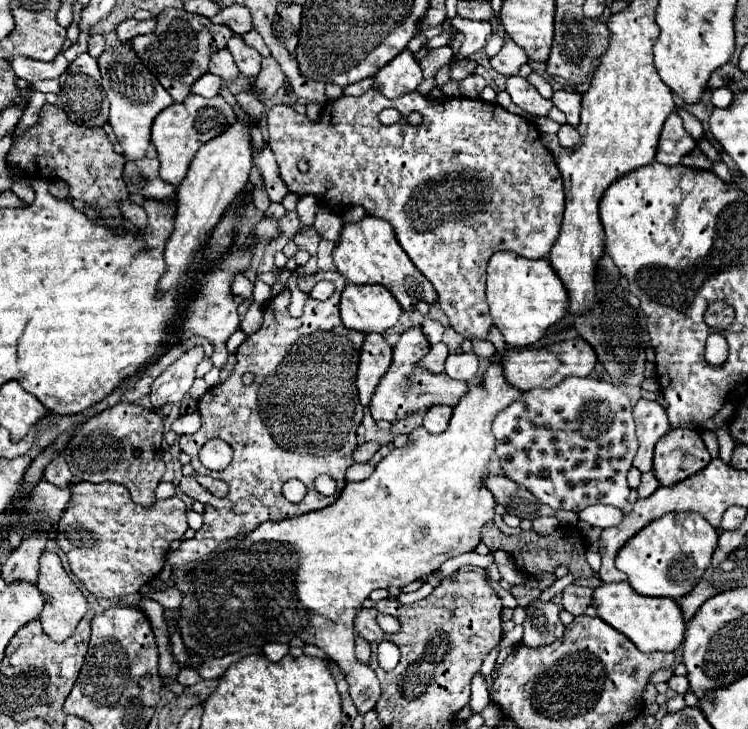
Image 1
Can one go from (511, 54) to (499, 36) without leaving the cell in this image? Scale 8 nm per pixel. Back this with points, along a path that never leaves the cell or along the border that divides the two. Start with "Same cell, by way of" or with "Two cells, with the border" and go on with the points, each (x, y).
Two cells, with the border (489, 58), (495, 56), (495, 54), (497, 54), (497, 52), (499, 52), (499, 50), (501, 50), (503, 46), (505, 46), (505, 32)

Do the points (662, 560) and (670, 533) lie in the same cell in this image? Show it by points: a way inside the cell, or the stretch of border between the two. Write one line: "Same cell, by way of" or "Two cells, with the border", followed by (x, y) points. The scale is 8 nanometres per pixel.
Same cell, by way of (669, 547)

